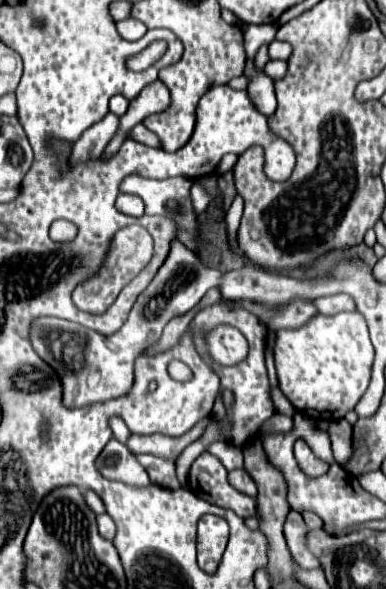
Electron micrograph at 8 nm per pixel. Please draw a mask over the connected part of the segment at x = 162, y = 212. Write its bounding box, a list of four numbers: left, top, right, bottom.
[119,174,197,248]

